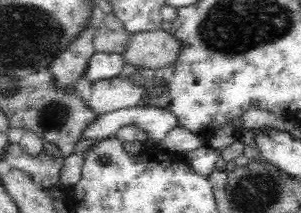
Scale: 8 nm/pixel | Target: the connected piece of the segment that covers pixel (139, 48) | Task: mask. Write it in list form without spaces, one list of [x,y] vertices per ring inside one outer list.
[[[140,31],[130,36],[130,47],[123,53],[127,64],[140,69],[160,70],[179,62],[181,45],[169,31]]]

